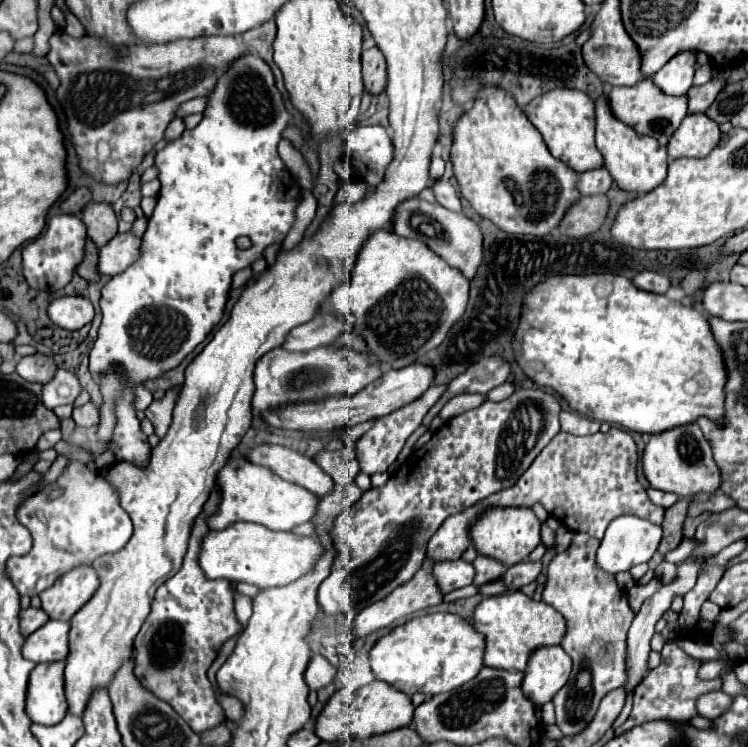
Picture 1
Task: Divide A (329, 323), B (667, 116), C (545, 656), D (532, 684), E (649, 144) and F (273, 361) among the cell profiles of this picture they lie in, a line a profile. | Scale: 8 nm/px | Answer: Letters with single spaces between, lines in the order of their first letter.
A
B
C D
E
F

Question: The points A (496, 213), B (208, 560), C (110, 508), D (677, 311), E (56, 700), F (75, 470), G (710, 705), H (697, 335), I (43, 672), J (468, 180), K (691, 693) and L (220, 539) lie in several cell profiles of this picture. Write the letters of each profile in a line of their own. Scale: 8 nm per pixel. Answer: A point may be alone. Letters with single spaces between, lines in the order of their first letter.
A J
B L
C F
D H
E I
G
K

